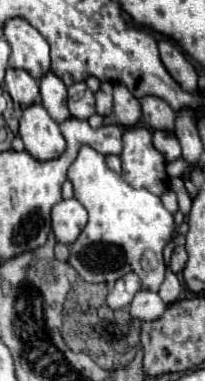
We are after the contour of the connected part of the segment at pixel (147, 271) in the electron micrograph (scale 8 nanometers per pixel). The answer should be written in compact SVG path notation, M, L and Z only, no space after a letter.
M84 145L78 151L78 157L74 159L74 163L68 169L68 179L74 187L74 197L88 211L86 227L82 229L80 237L72 245L68 245L68 249L70 249L68 265L72 265L78 271L78 275L88 283L114 283L124 273L134 271L142 279L144 289L158 291L164 281L164 269L166 269L162 251L164 251L166 243L172 239L172 231L174 231L174 217L162 205L160 197L143 187L130 187L124 179L116 179L116 173L112 169L108 169L108 165L106 165L106 157L96 153L88 145Z

